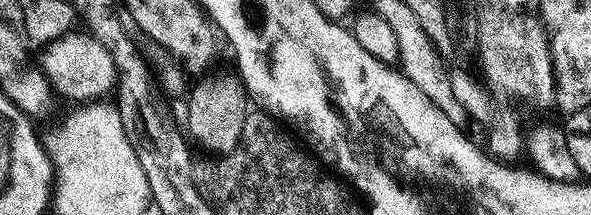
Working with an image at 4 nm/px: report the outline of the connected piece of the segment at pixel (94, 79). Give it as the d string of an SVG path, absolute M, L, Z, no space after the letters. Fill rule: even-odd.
M70 34L51 43L41 53L39 66L58 97L66 96L77 102L97 102L100 96L112 93L118 87L116 62L106 48L90 34Z

